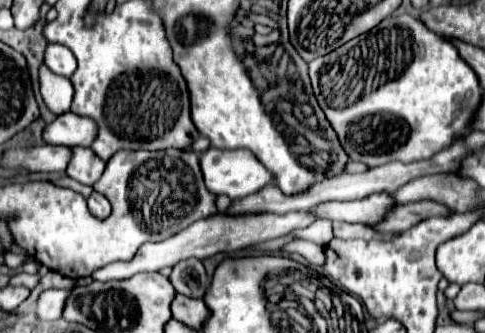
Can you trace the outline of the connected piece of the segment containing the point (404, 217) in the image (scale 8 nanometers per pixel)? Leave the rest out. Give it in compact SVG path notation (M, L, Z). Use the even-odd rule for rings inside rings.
M415 201L415 203L407 203L407 205L395 205L387 219L379 225L375 225L377 231L407 231L411 225L417 225L419 221L425 221L427 217L447 217L451 215L451 209L447 209L445 205L439 205L439 201Z

